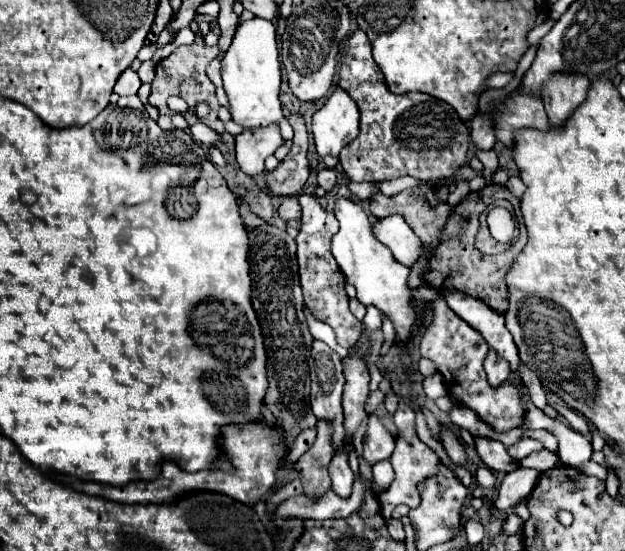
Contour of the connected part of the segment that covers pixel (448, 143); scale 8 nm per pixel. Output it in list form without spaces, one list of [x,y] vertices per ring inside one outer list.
[[[357,29],[341,55],[339,83],[357,103],[361,113],[359,137],[343,147],[341,167],[351,181],[389,181],[397,177],[415,177],[425,181],[449,179],[467,161],[469,129],[445,101],[425,93],[395,95],[387,89],[385,77],[371,57],[367,35]]]

